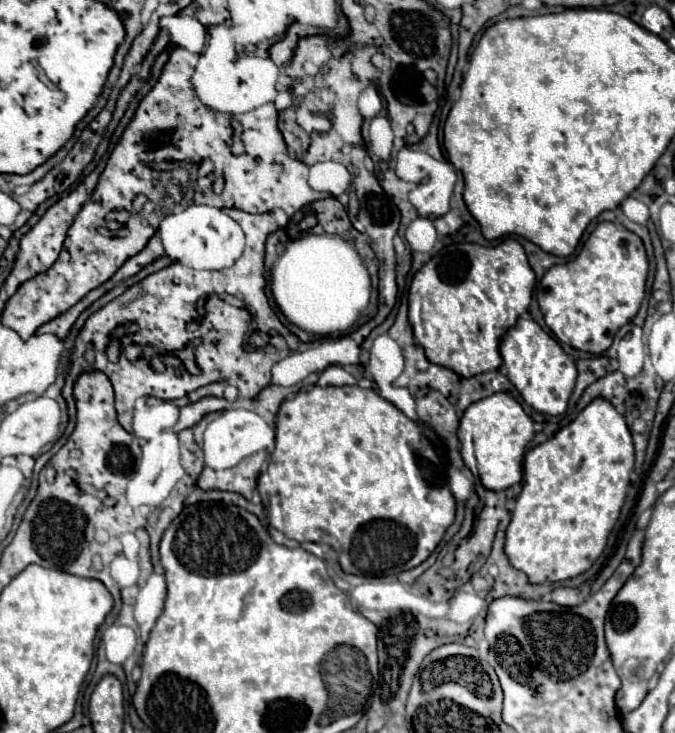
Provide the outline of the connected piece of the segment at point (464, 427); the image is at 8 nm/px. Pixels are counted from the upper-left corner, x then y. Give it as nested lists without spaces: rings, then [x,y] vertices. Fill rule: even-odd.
[[[494,393],[472,403],[460,419],[457,435],[466,467],[486,489],[502,491],[522,481],[522,461],[534,437],[534,421],[508,393]]]

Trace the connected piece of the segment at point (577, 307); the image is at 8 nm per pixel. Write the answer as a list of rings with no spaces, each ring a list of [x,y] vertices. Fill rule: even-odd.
[[[602,221],[590,233],[574,261],[554,265],[536,287],[536,299],[552,333],[574,349],[602,355],[614,333],[634,319],[644,299],[648,259],[644,243],[624,225]]]

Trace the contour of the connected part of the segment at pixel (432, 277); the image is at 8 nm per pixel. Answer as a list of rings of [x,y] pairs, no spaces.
[[[506,239],[496,247],[482,247],[476,243],[446,245],[414,275],[408,291],[408,321],[415,341],[424,347],[426,357],[432,363],[448,367],[460,377],[468,379],[478,373],[498,369],[502,365],[498,347],[504,329],[512,327],[518,321],[518,317],[528,311],[534,281],[536,275],[528,265],[526,253],[522,245],[514,239]]]

